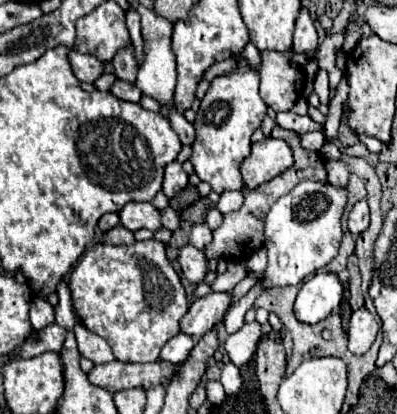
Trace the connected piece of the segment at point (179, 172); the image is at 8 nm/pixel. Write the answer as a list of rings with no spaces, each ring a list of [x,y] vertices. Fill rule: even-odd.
[[[175,160],[171,164],[167,164],[165,168],[165,178],[163,178],[163,192],[165,196],[173,198],[175,194],[179,194],[183,188],[187,186],[187,174],[183,172],[181,164]]]

